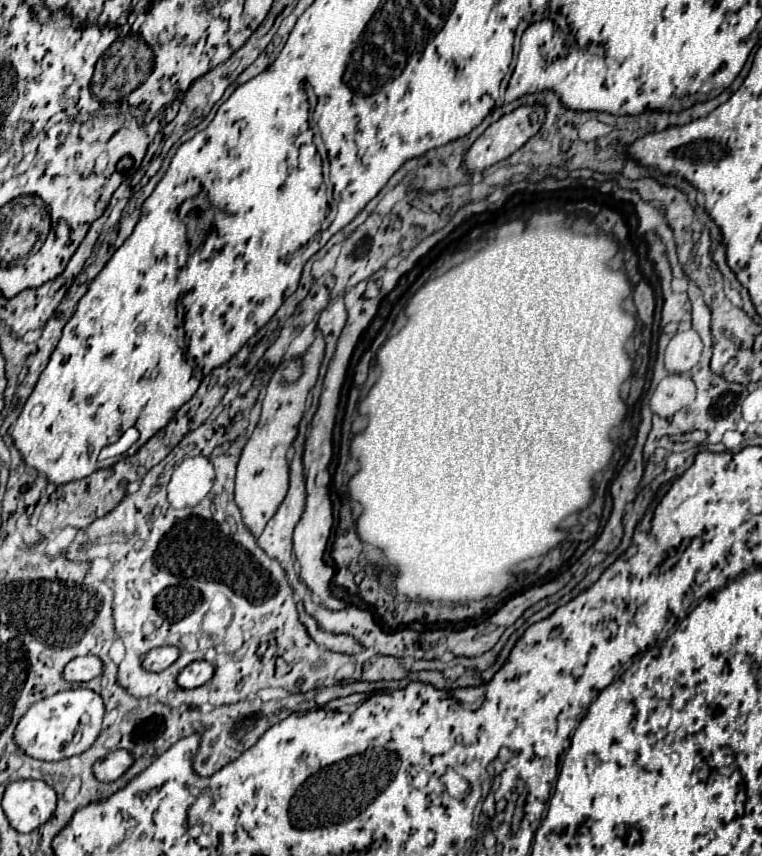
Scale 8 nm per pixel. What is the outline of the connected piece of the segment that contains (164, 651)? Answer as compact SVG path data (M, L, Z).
M157 647L151 649L145 659L143 659L143 667L147 671L163 671L169 665L173 665L179 659L179 649L177 647Z

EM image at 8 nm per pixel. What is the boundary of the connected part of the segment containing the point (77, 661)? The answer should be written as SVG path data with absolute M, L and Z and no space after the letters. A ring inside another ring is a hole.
M85 655L75 657L67 667L63 669L63 677L69 683L87 683L103 673L103 661L97 655Z

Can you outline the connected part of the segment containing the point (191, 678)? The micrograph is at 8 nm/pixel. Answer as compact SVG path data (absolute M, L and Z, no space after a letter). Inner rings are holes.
M195 661L191 665L187 665L181 673L179 673L179 685L183 689L195 689L205 685L215 673L215 667L207 661Z

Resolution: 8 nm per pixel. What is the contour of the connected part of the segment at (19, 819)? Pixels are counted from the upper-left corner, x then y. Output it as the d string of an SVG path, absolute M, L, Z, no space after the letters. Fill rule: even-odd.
M45 781L9 783L3 795L3 809L13 829L31 833L47 823L57 807L57 793Z

